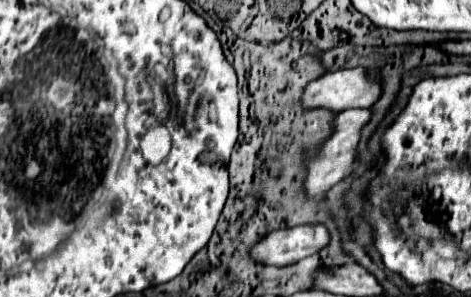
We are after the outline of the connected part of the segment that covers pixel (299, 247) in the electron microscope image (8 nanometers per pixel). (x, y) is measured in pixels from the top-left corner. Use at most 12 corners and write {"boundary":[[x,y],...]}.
{"boundary":[[322,223],[278,229],[250,251],[266,265],[292,265],[328,247]]}

